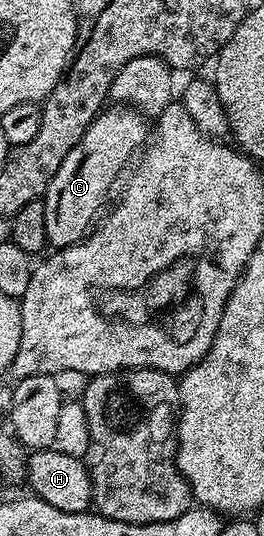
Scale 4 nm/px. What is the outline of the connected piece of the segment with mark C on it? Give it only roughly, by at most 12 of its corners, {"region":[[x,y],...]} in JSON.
{"region":[[136,109],[98,113],[45,192],[54,250],[89,236],[151,132]]}

